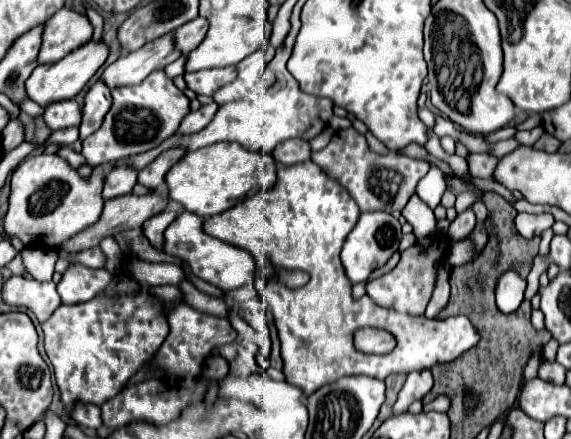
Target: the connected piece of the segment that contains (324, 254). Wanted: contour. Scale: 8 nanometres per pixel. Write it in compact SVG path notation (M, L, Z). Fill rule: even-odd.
M311 160L279 168L279 180L271 190L263 190L235 208L205 220L207 234L239 246L253 256L269 254L277 266L303 270L311 276L309 284L297 290L289 290L275 280L259 284L259 292L273 312L279 334L285 382L299 386L305 396L343 376L361 374L385 380L389 374L425 370L437 362L455 360L479 342L479 332L465 316L429 320L377 306L369 296L353 298L353 284L347 280L339 254L357 220L359 206L355 200ZM363 326L391 332L397 342L395 348L385 356L359 352L353 346L353 334Z

